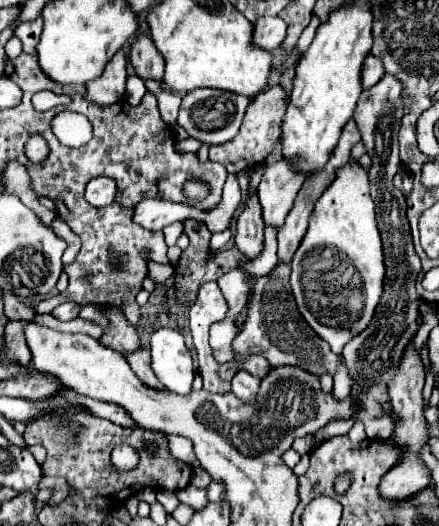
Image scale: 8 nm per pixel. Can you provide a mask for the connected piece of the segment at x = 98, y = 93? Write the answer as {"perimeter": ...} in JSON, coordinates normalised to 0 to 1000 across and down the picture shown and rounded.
{"perimeter":[[[273,93],[255,116],[237,127],[237,139],[219,146],[219,154],[205,154],[196,162],[200,177],[196,188],[214,192],[223,200],[255,200],[282,184],[282,162],[287,162],[287,116],[292,108]]]}

